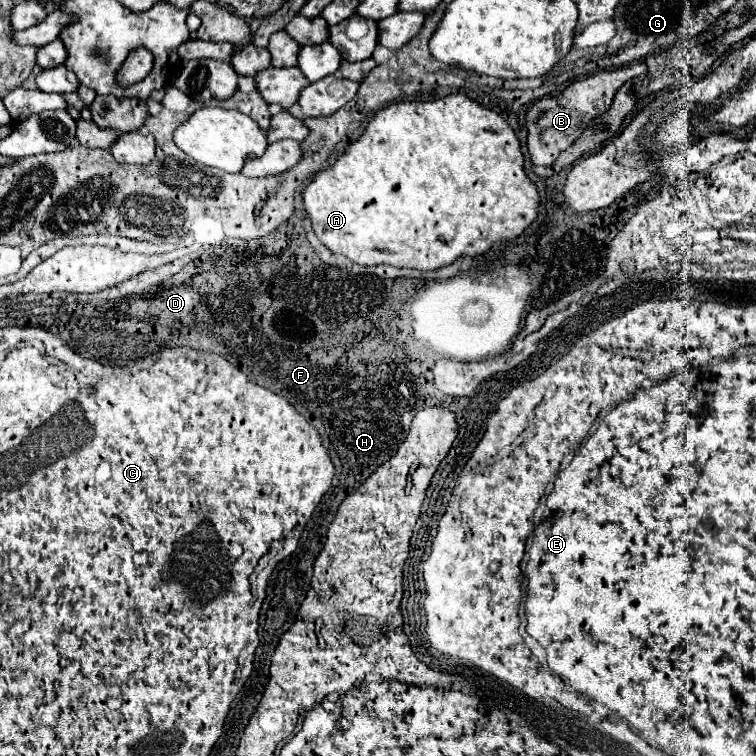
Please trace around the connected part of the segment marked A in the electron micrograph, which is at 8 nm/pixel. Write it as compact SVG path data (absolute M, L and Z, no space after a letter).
M448 95L436 101L404 101L394 103L374 115L374 119L368 123L364 135L350 143L346 153L330 165L326 171L318 173L314 181L304 189L304 205L312 219L312 227L316 231L316 237L338 255L344 255L360 265L394 265L394 267L408 267L408 269L420 269L420 271L434 271L446 265L452 265L458 257L480 257L492 249L494 243L506 243L524 233L530 223L540 213L540 195L534 185L534 181L524 171L524 155L520 149L520 141L506 119L502 119L492 109L468 99L466 95Z

